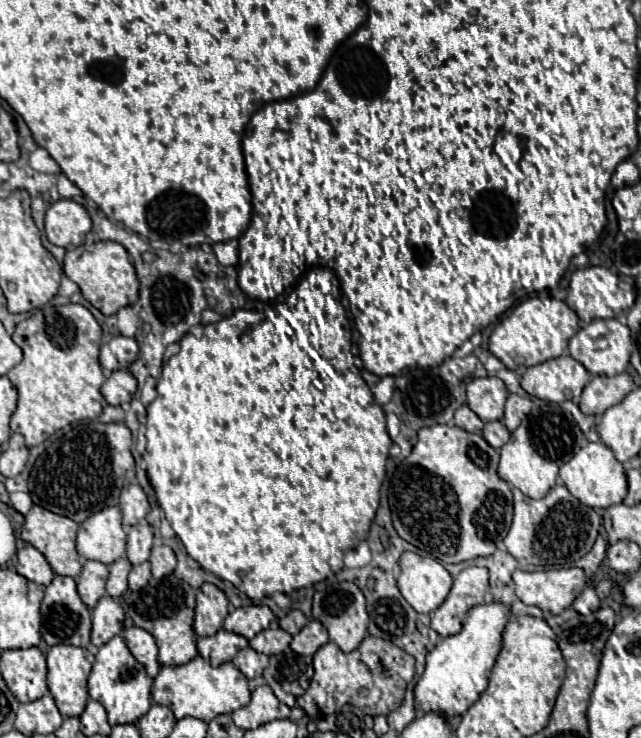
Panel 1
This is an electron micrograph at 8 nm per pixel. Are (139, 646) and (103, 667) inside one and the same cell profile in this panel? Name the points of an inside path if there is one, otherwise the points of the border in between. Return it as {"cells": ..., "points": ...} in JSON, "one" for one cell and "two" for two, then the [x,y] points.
{"cells":"two","points":[[121,634],[126,640],[130,653],[144,665],[148,675],[154,678]]}

